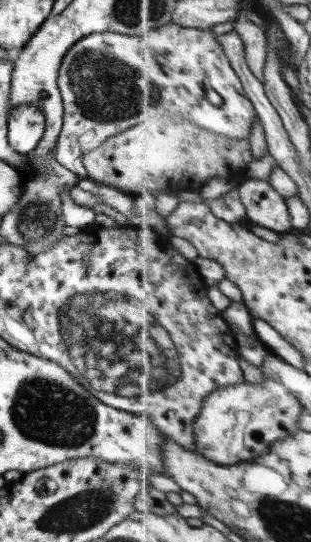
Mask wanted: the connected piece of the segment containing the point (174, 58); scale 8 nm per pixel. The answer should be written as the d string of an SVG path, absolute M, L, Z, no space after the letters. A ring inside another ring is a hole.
M169 23L150 34L104 32L78 40L65 53L57 72L63 113L53 158L78 178L86 179L81 163L84 153L103 146L111 136L130 128L138 119L166 114L182 116L234 140L250 138L259 115L215 37L210 30ZM208 88L219 94L221 105L214 106L204 97Z

